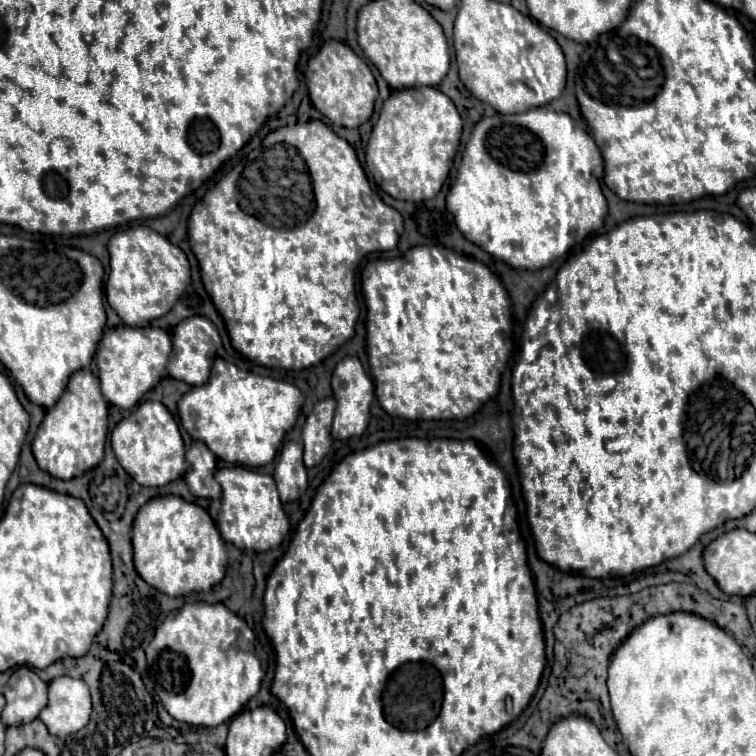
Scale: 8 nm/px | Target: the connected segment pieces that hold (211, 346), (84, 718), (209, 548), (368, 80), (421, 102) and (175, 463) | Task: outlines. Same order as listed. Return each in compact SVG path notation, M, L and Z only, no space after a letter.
M194 315L185 318L173 330L173 352L167 362L169 376L175 380L183 380L191 386L201 386L209 380L209 370L215 360L216 350L221 344L221 337L215 325L206 317Z
M59 676L48 684L48 704L39 718L51 734L67 736L81 730L91 716L91 694L83 680Z
M181 496L151 498L133 522L133 560L145 582L169 596L211 590L225 576L227 554L211 516Z
M327 40L307 64L307 88L313 106L331 120L333 126L357 128L373 114L379 94L369 66L341 40Z
M417 86L417 88L403 88L395 90L381 108L379 122L375 124L367 150L365 150L365 162L367 170L371 172L373 180L381 186L383 192L397 200L409 200L409 202L421 202L427 198L433 198L439 194L443 182L449 176L449 170L453 166L455 154L459 150L463 132L463 118L459 116L453 100L443 94L435 86Z
M141 402L131 416L123 418L111 432L111 446L123 470L141 486L165 486L185 474L185 448L179 426L161 402Z

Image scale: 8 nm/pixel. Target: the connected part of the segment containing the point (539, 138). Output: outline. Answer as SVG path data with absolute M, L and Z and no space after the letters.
M539 106L539 108L527 110L523 114L483 118L481 122L477 122L477 126L475 126L475 130L471 134L471 140L465 146L461 168L459 168L459 174L457 174L457 182L451 186L451 190L447 194L447 210L455 216L455 224L463 232L463 236L467 240L475 242L477 246L481 246L485 252L489 252L491 256L495 256L499 260L505 260L513 268L537 270L537 268L543 268L543 266L551 264L553 260L563 256L569 248L581 244L591 232L595 232L595 230L599 230L601 226L604 226L605 214L607 214L607 200L605 200L605 196L601 192L601 186L599 186L601 176L603 176L603 158L601 158L601 152L599 152L597 144L587 134L587 130L583 130L569 114L555 112L551 108Z

